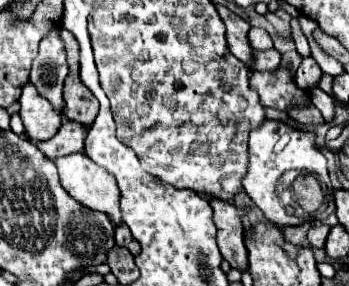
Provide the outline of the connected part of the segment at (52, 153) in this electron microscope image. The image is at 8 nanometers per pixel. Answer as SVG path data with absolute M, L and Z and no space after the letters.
M62 118L62 126L60 126L58 134L54 138L38 144L38 148L44 150L44 154L52 160L66 156L66 154L72 154L72 152L82 152L86 130L88 130L86 126L80 126L78 122Z

